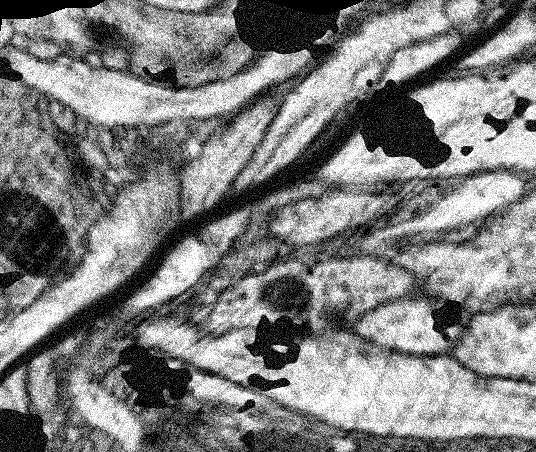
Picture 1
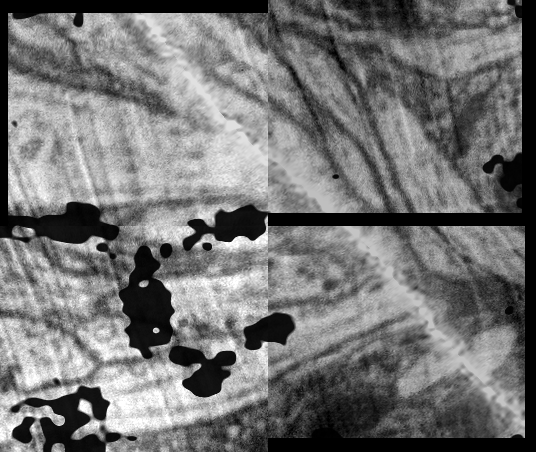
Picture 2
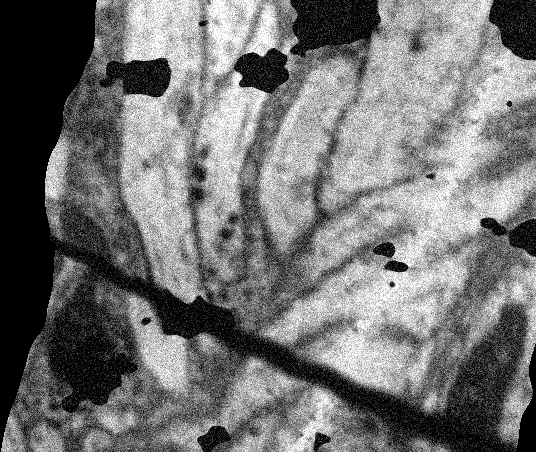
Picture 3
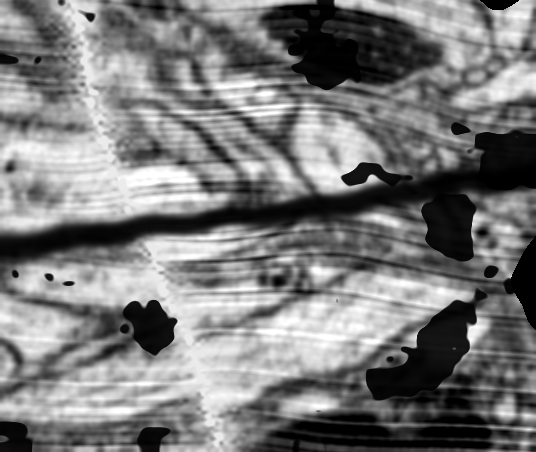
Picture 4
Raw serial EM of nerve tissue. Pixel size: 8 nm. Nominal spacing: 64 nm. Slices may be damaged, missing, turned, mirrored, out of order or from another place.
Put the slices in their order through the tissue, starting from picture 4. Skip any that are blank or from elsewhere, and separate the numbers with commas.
4, 3, 2, 1

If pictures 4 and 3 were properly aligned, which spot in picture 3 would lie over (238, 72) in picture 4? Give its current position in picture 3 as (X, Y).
(479, 267)

